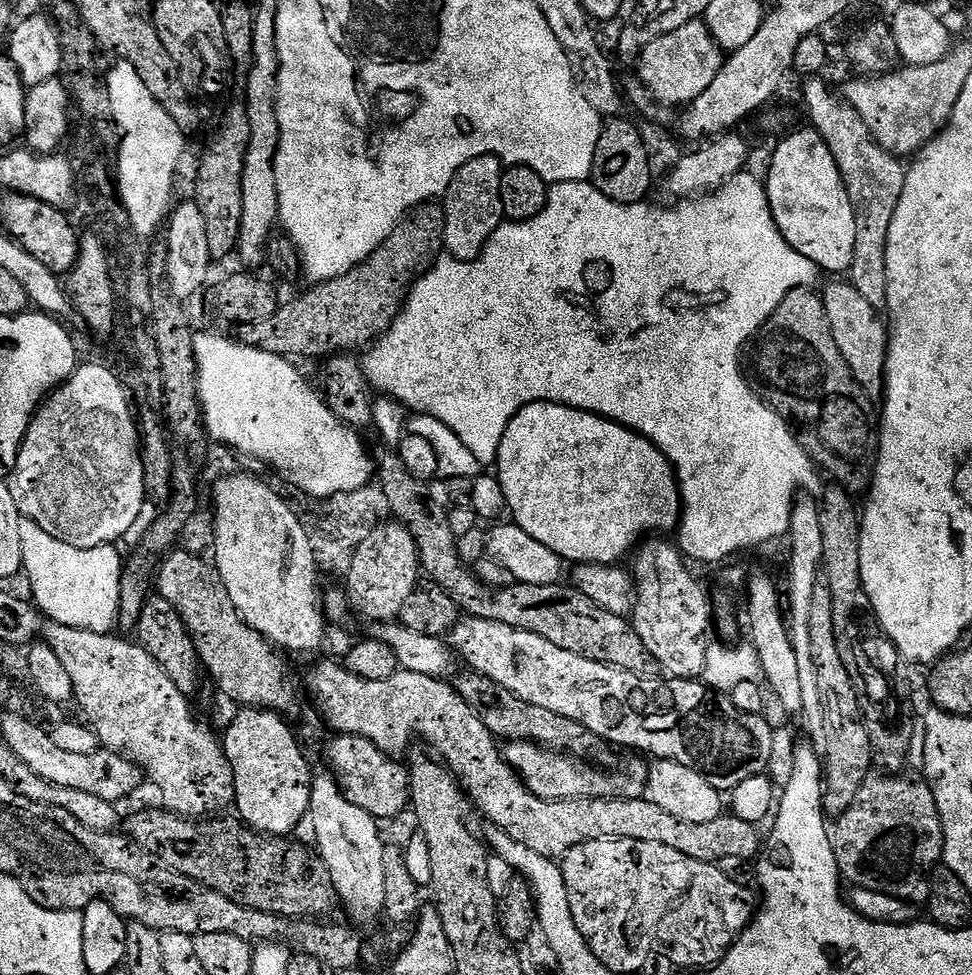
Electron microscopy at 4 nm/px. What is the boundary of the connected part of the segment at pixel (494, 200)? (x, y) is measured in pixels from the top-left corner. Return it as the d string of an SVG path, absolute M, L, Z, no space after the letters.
M497 156L474 158L454 174L454 182L442 198L444 252L454 260L477 260L486 242L505 219L502 206L502 174L505 165Z

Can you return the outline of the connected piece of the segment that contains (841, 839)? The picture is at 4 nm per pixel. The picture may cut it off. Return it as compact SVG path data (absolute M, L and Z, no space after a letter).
M870 774L862 782L862 786L858 790L858 794L854 798L850 810L846 810L846 814L842 814L831 825L830 835L832 837L832 849L834 850L836 865L838 866L841 877L847 883L849 880L849 885L857 888L865 888L866 890L874 890L878 894L890 894L890 898L905 900L907 904L913 906L927 905L928 895L930 894L928 882L932 879L932 871L938 867L944 858L944 835L942 834L942 822L938 814L938 806L934 802L932 787L923 779L917 778L917 780L911 780L908 774Z

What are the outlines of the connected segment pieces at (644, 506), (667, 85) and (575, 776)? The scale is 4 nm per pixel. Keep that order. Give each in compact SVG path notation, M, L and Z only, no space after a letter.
M545 400L534 402L521 410L506 426L506 434L502 434L502 446L498 446L498 458L494 465L495 475L502 486L502 494L506 494L508 503L507 511L512 512L511 519L530 538L542 542L542 546L550 546L554 554L558 554L561 560L577 564L614 564L619 565L624 555L627 557L645 538L653 534L668 534L668 531L679 525L682 515L682 501L680 498L680 483L676 480L676 469L645 436L639 436L621 424L615 424L613 420L607 420L604 416L596 416L593 412L583 412L577 408L571 408L565 404L551 404Z
M698 19L686 22L686 26L674 30L674 34L666 34L642 49L638 57L638 78L648 87L652 99L661 105L688 106L700 97L710 82L714 82L714 78L718 78L718 70L722 70L725 59L725 53L712 39L708 25Z
M513 740L502 748L504 761L511 766L516 775L523 780L528 791L543 800L638 800L645 795L648 786L648 768L645 765L632 764L625 772L599 772L599 767L579 758L569 758L564 754L542 748L530 740Z

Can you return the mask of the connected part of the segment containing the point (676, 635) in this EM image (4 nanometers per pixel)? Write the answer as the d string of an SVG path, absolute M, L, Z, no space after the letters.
M648 538L643 541L635 549L634 555L631 557L632 564L630 563L630 571L632 578L636 583L636 604L632 608L632 614L630 617L630 623L634 631L638 634L638 638L642 638L642 642L646 646L646 650L650 650L652 657L656 659L659 671L661 673L667 674L669 677L678 680L695 680L697 678L703 677L704 667L706 666L706 658L710 651L710 643L708 644L708 624L713 623L714 620L714 604L708 601L708 592L703 588L702 585L696 581L696 576L691 572L688 567L690 567L689 561L686 559L683 552L680 551L679 547L675 543L672 544L668 541L668 538Z

